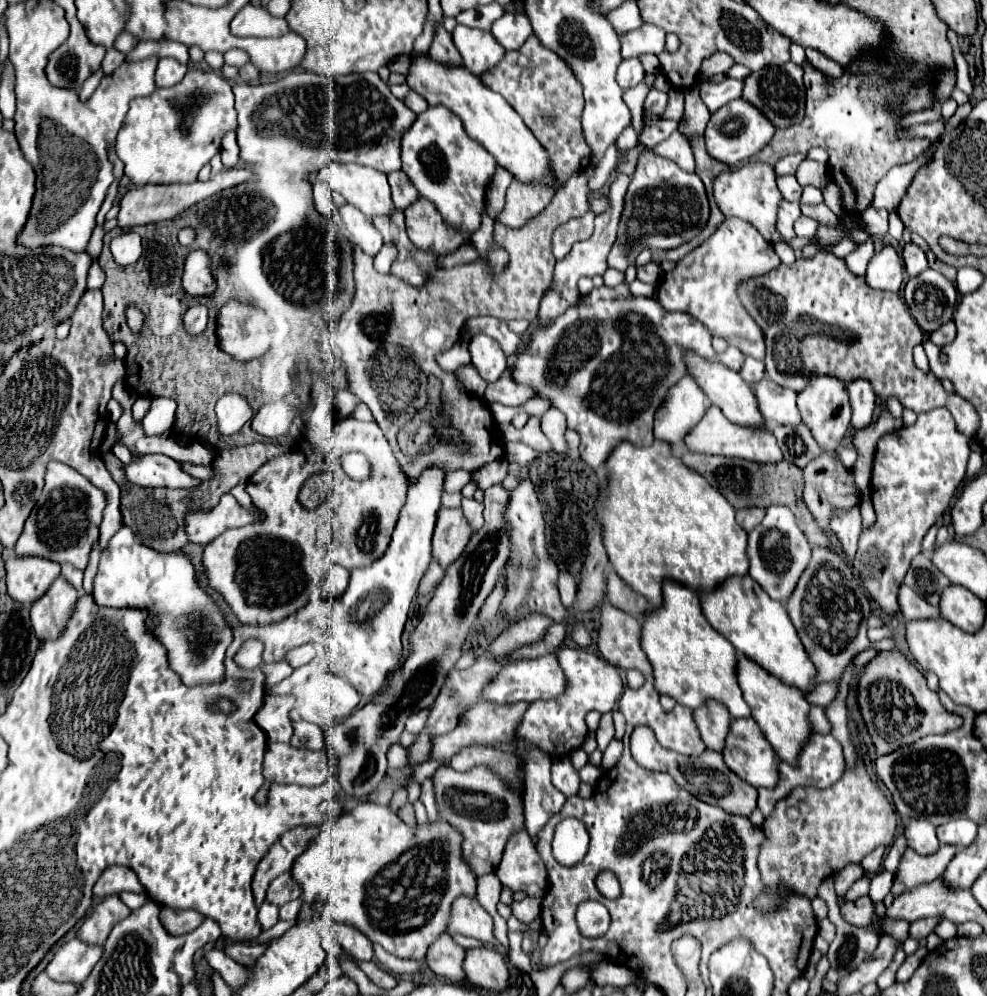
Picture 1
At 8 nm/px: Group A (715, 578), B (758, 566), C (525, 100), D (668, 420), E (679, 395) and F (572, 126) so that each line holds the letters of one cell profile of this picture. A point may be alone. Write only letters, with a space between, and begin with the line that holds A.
A
B
C F
D E

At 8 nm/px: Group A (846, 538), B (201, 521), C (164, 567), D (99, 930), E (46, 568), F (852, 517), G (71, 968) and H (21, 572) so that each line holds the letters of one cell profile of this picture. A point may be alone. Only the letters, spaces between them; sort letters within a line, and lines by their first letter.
A F
B
C
D
E H
G

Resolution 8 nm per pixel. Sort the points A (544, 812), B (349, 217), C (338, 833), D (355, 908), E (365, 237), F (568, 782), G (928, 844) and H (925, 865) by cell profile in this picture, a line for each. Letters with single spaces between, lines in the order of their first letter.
A
B E
C D
F
G
H

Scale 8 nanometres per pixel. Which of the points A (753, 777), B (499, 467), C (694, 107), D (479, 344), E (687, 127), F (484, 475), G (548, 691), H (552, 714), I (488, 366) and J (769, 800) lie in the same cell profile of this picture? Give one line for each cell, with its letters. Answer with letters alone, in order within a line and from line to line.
A
B F
C E
D I
G
H
J

